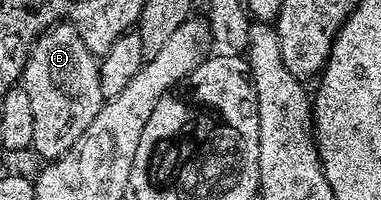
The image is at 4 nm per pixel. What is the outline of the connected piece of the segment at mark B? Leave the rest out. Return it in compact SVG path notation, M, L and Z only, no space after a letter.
M70 21L56 22L49 29L44 30L35 41L35 47L27 57L27 64L23 70L21 85L25 92L29 92L29 101L33 107L33 140L31 141L34 153L39 153L43 160L54 160L77 144L77 140L93 124L93 116L97 116L103 107L104 96L101 92L99 79L100 59L81 40L79 29Z

